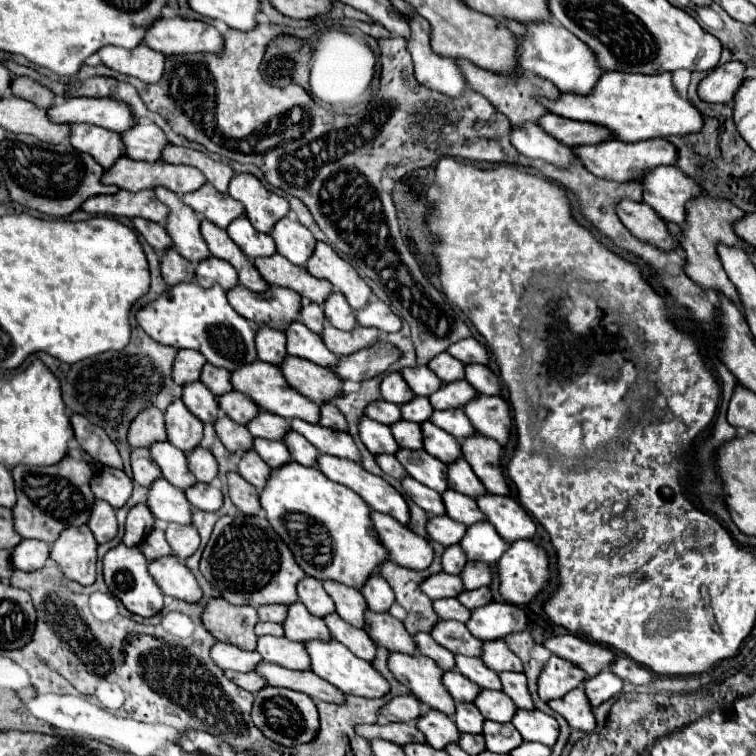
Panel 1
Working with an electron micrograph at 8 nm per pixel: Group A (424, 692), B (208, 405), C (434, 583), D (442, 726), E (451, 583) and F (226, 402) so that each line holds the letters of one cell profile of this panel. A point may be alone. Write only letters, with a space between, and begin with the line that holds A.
A
B
C E
D
F

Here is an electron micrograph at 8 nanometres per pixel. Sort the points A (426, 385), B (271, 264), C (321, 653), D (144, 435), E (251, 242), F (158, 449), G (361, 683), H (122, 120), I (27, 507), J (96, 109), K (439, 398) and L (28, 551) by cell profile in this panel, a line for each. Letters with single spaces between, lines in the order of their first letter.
A
B
C G
D
E
F
H J
I
K
L

